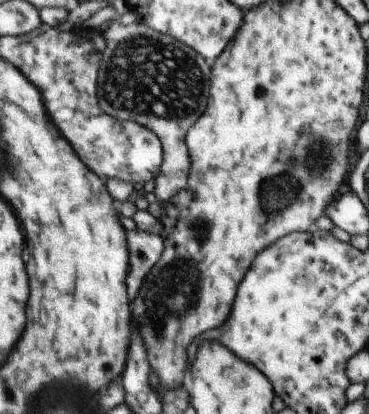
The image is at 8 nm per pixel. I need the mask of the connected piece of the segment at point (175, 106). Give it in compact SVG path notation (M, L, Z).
M138 20L131 25L123 26L113 22L105 32L107 47L101 60L101 70L98 77L98 100L102 110L119 121L136 121L153 130L162 141L165 150L165 161L161 173L155 178L154 194L162 202L170 201L180 190L188 186L188 176L192 168L190 150L186 146L188 130L200 120L200 116L208 108L210 98L210 66L194 47L173 38L172 35L162 34L146 23Z

